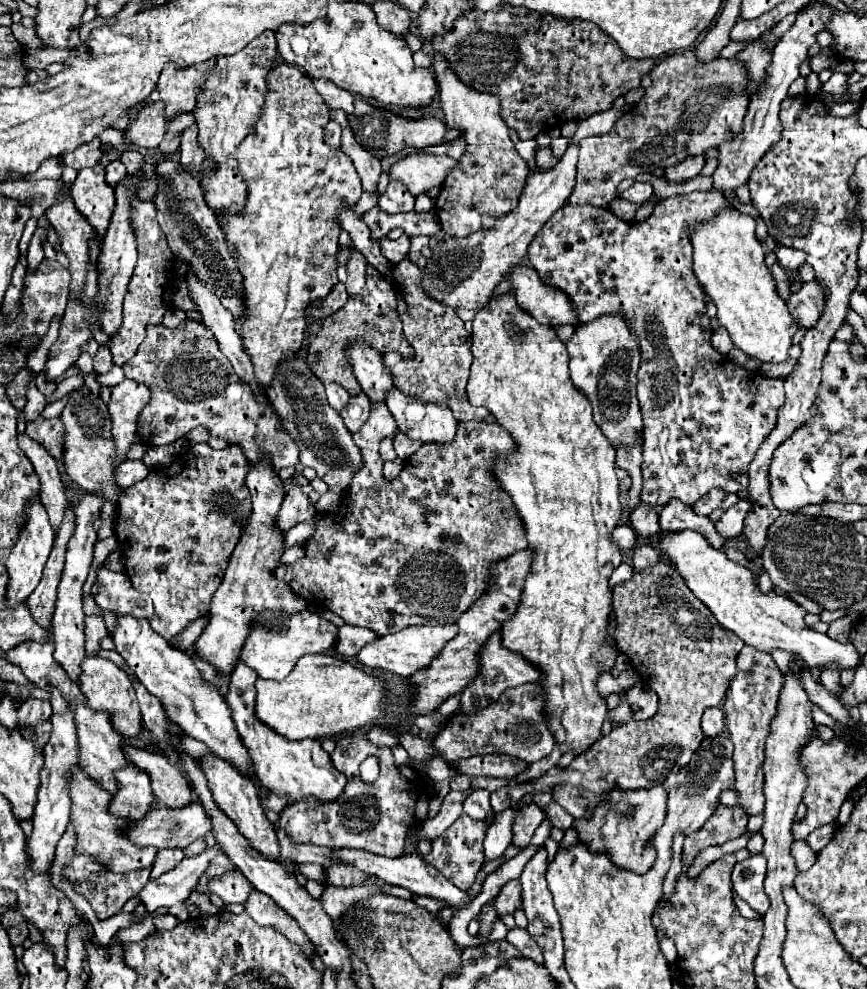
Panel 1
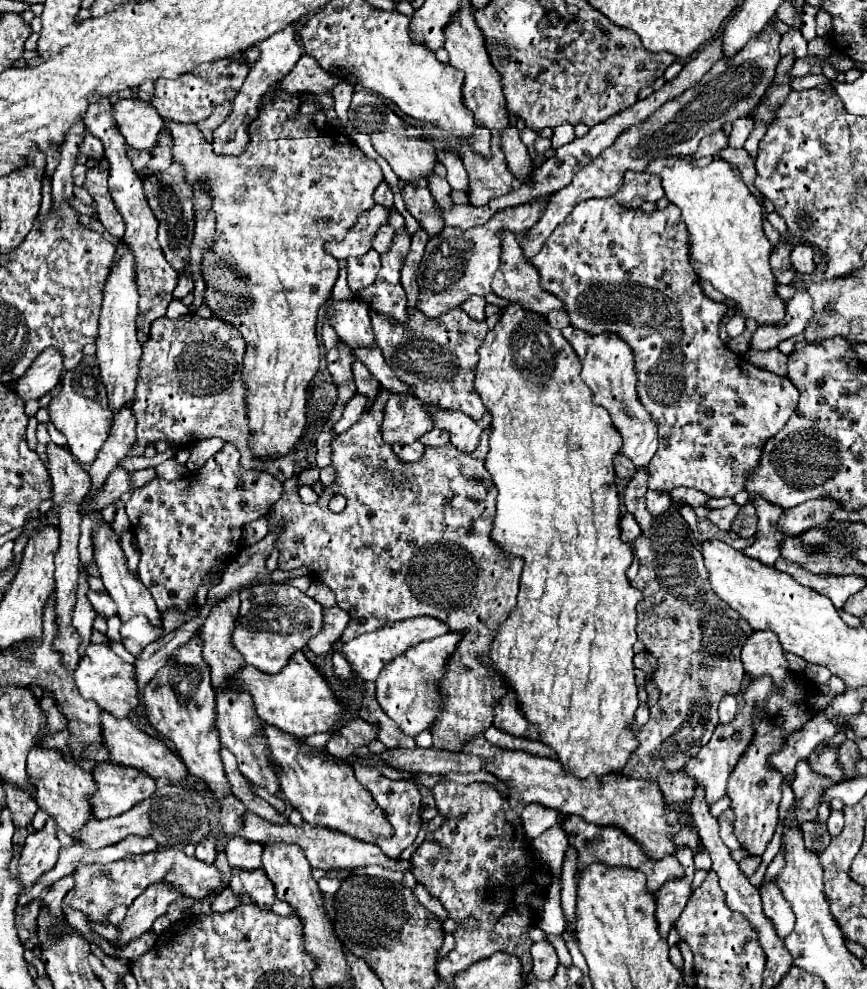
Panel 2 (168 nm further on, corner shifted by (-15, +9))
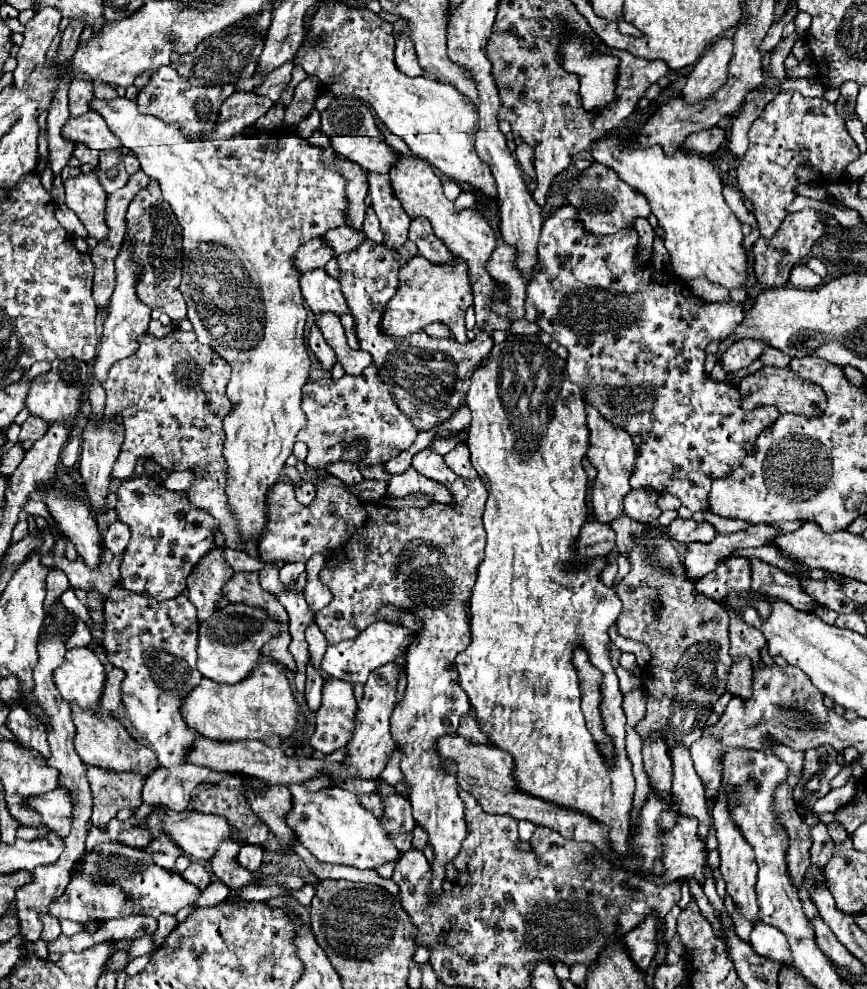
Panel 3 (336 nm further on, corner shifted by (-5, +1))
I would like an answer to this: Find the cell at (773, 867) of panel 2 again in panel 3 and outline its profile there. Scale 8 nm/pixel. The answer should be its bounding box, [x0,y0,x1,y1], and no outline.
[732,906,753,944]

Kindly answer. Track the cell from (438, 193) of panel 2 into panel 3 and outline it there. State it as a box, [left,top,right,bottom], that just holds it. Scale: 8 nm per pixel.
[390,154,512,334]

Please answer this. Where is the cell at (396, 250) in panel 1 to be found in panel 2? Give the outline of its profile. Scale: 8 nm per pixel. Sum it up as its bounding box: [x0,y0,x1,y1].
[372,224,394,254]

